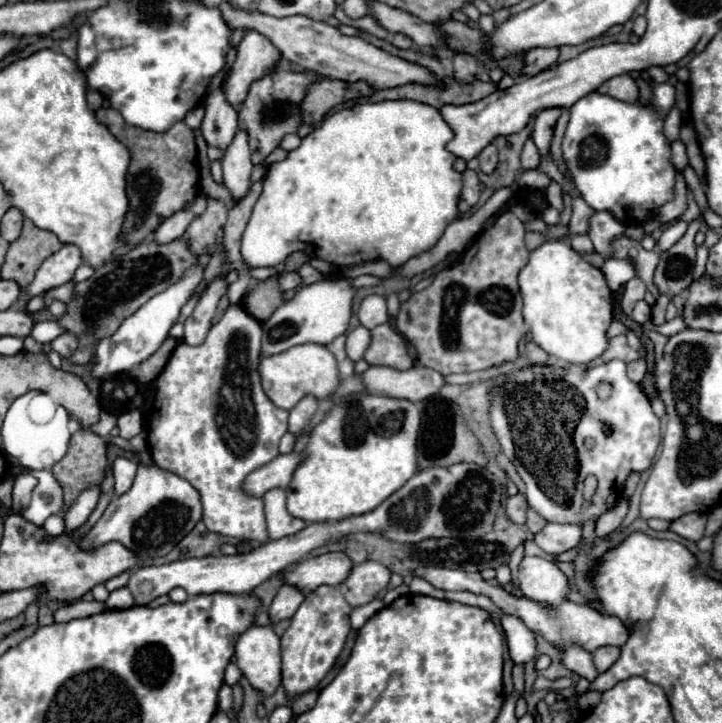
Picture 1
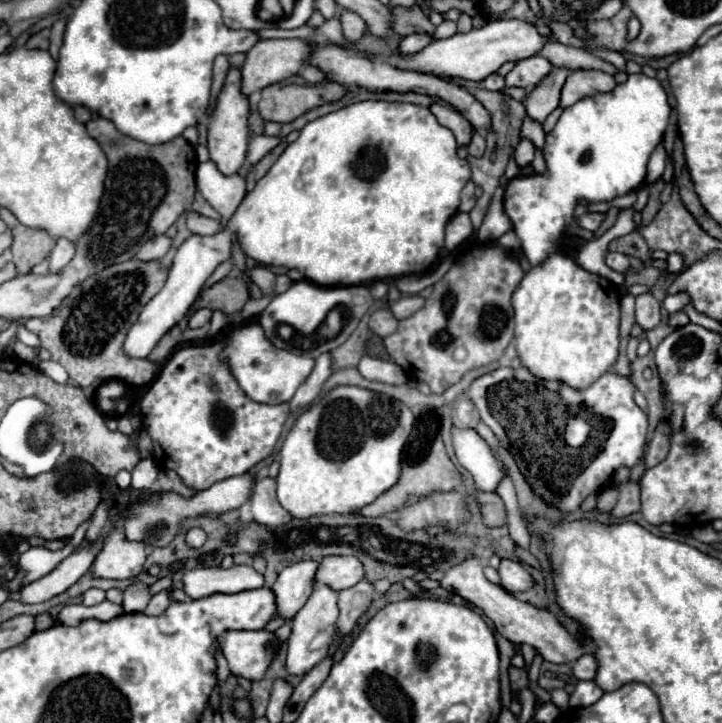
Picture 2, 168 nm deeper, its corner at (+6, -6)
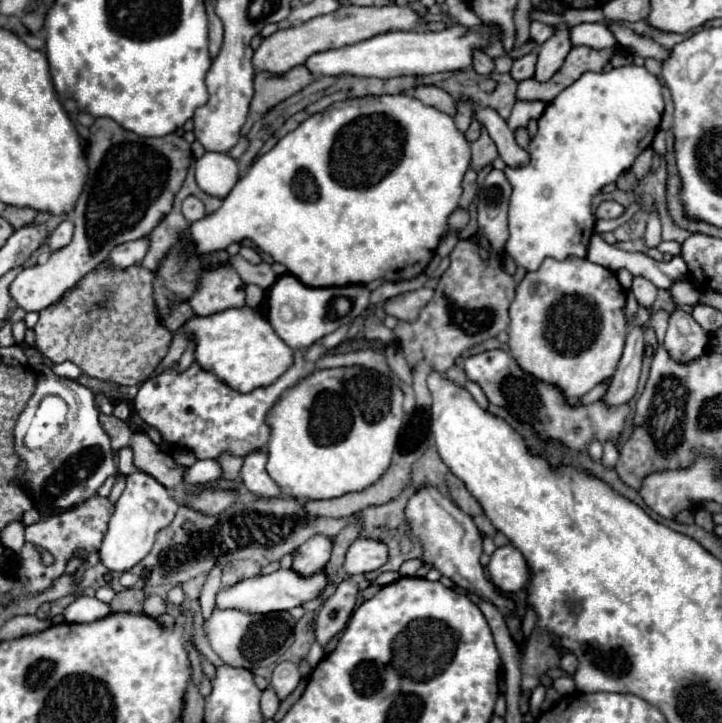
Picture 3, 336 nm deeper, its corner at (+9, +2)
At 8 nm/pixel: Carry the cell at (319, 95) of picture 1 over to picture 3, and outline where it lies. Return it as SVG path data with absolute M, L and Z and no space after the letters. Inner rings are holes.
M294 67L284 75L268 75L268 73L256 73L254 77L254 99L250 103L250 111L256 115L268 113L278 103L286 101L294 93L302 91L314 81L314 75L304 67Z

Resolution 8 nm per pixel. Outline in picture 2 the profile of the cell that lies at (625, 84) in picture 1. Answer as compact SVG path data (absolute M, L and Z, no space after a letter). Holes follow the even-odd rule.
M595 69L571 71L561 89L561 107L569 107L585 95L593 95L597 91L609 91L613 87L615 79L605 71L595 71Z

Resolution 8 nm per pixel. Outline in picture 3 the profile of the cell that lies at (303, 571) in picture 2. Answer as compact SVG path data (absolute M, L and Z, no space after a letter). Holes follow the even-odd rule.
M316 535L294 551L292 571L296 571L302 577L312 577L326 567L328 559L330 559L330 553L332 553L330 539L326 539L322 535Z

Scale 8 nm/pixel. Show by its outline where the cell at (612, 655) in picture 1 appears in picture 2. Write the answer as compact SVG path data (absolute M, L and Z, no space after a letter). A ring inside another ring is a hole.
M581 655L573 665L573 675L577 679L593 679L597 673L597 661L593 655Z

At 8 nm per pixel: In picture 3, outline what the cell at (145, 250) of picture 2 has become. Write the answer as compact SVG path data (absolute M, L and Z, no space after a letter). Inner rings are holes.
M144 237L138 241L130 241L130 243L122 243L118 247L114 247L114 251L110 253L108 261L112 263L112 267L116 269L126 269L130 265L136 265L142 261L142 257L146 255L146 249L150 247L150 241L146 241Z

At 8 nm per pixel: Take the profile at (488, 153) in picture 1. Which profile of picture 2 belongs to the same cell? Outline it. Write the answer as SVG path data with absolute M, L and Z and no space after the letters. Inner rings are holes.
M473 131L473 137L471 137L471 143L467 149L469 149L469 155L481 157L485 153L485 139L477 131Z

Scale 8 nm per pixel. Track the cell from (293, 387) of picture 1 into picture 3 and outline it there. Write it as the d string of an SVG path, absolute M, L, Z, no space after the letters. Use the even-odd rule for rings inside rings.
M248 305L208 317L192 317L184 327L188 327L192 331L190 337L196 339L196 361L200 367L216 373L238 393L268 387L294 365L294 351L274 333L268 319Z

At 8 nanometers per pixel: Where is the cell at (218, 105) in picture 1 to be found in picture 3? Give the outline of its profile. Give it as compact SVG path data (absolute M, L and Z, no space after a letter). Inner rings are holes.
M206 1L206 13L208 13L208 19L210 19L210 57L214 59L222 49L224 31L222 31L222 21L218 19L212 3L208 3L208 1Z

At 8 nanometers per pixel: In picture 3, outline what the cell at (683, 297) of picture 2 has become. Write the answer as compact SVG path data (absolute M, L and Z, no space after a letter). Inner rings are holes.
M678 281L674 283L668 293L672 295L672 301L682 307L682 305L696 305L700 301L700 293L694 289L690 281Z

